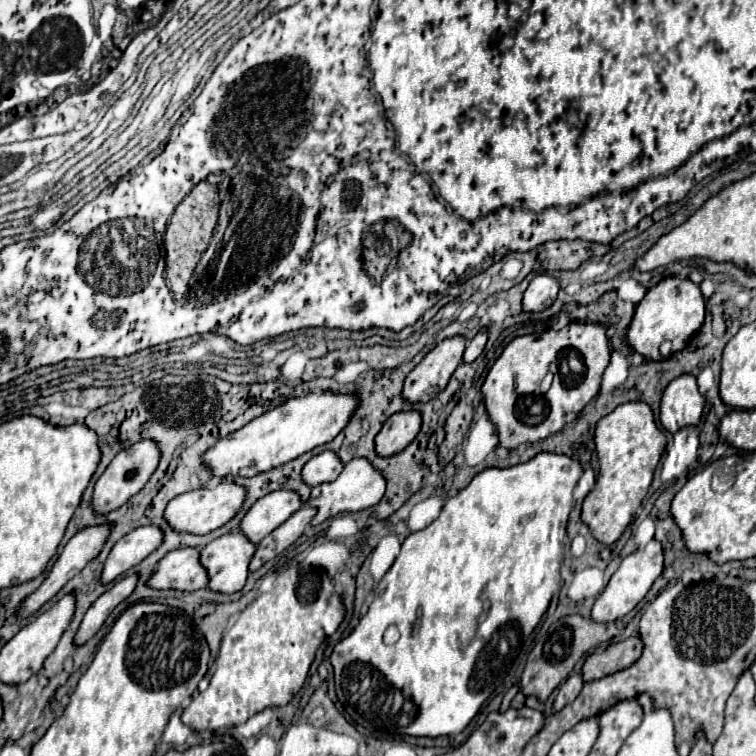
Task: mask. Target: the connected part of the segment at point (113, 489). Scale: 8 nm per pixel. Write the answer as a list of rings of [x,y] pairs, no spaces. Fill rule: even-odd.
[[[139,440],[137,444],[121,450],[95,484],[93,508],[99,514],[105,514],[105,512],[111,512],[111,510],[123,506],[133,494],[137,494],[147,484],[147,480],[159,466],[159,460],[161,460],[161,452],[159,452],[159,444],[155,444],[155,440]]]

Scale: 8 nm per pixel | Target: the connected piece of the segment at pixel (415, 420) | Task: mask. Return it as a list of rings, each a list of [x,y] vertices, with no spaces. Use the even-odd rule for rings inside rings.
[[[417,410],[397,412],[383,424],[381,432],[375,438],[377,454],[393,456],[401,452],[407,444],[411,444],[411,440],[415,440],[419,428],[421,428],[421,416]]]

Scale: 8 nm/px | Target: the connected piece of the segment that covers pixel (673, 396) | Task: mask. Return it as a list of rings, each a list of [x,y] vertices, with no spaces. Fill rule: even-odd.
[[[683,374],[675,378],[661,398],[661,424],[665,430],[675,434],[683,426],[697,426],[701,422],[705,398],[697,390],[695,376]]]

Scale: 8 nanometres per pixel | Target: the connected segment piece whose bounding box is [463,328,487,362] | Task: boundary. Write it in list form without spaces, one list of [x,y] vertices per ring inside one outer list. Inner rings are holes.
[[[487,328],[479,330],[479,332],[477,332],[477,336],[467,344],[465,354],[463,354],[463,362],[473,362],[473,360],[483,352],[485,344],[487,344]]]

